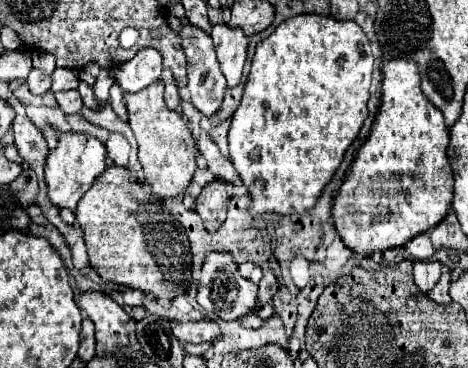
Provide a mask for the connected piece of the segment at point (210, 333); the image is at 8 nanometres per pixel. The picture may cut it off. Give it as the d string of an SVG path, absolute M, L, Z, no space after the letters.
M201 320L201 322L187 322L187 324L171 324L173 334L181 342L189 344L201 344L201 342L215 342L221 338L219 326L213 320Z

